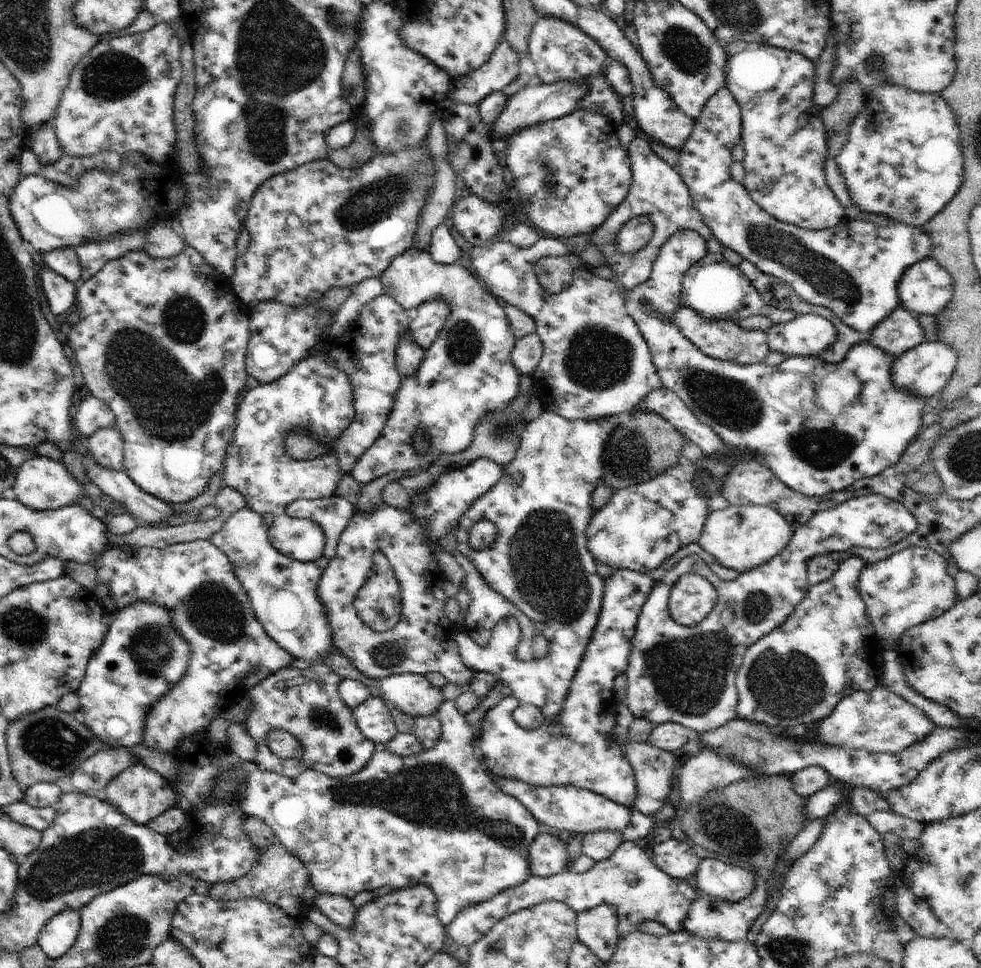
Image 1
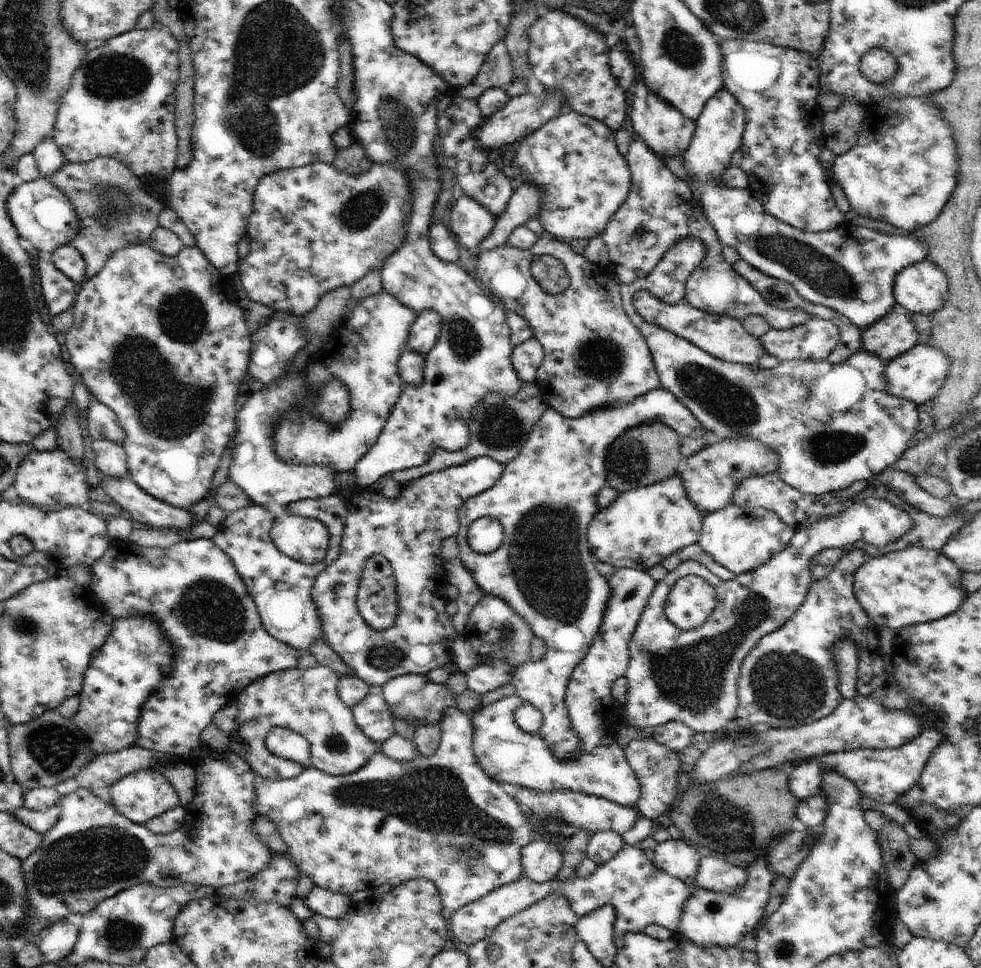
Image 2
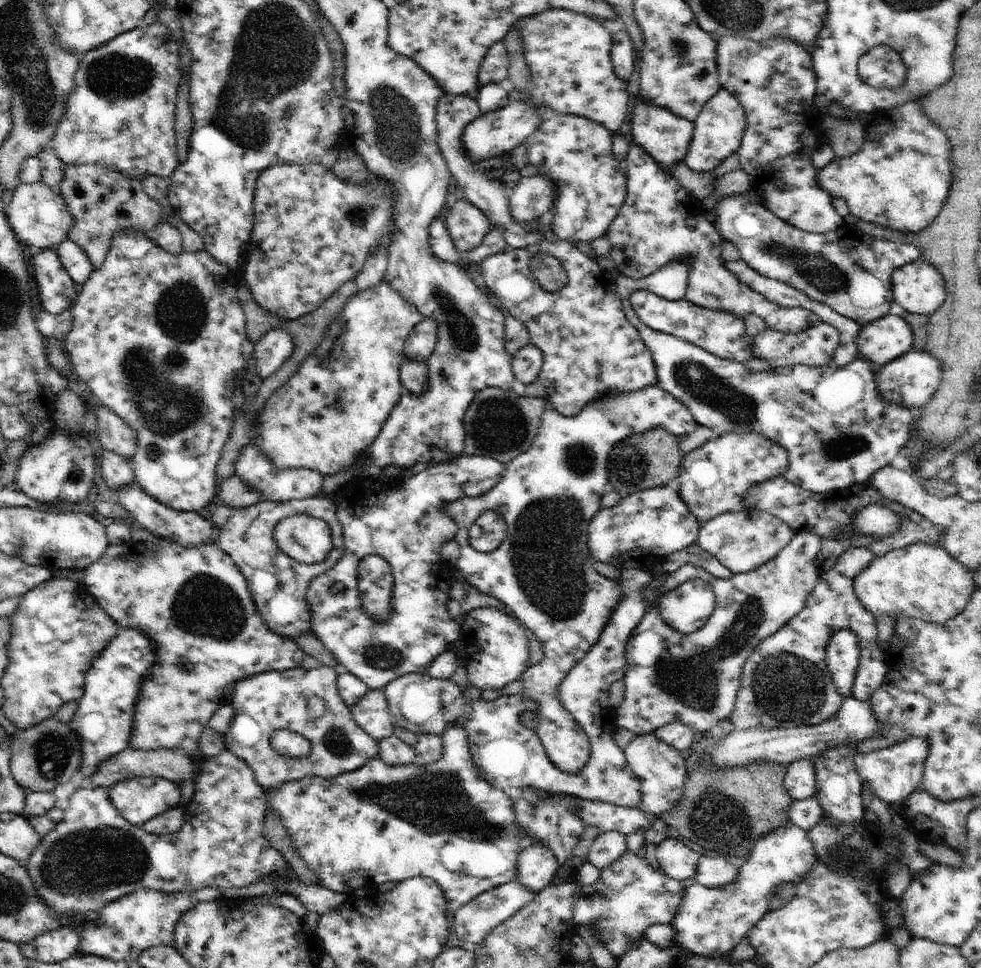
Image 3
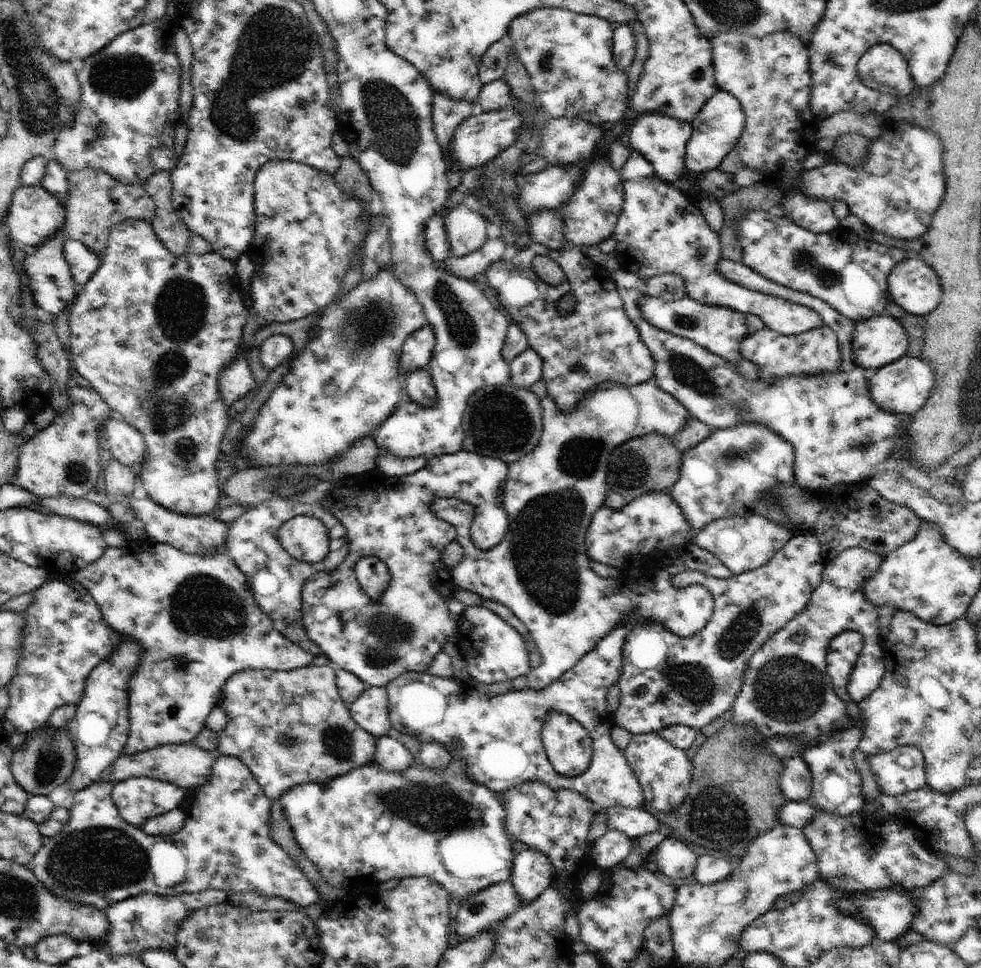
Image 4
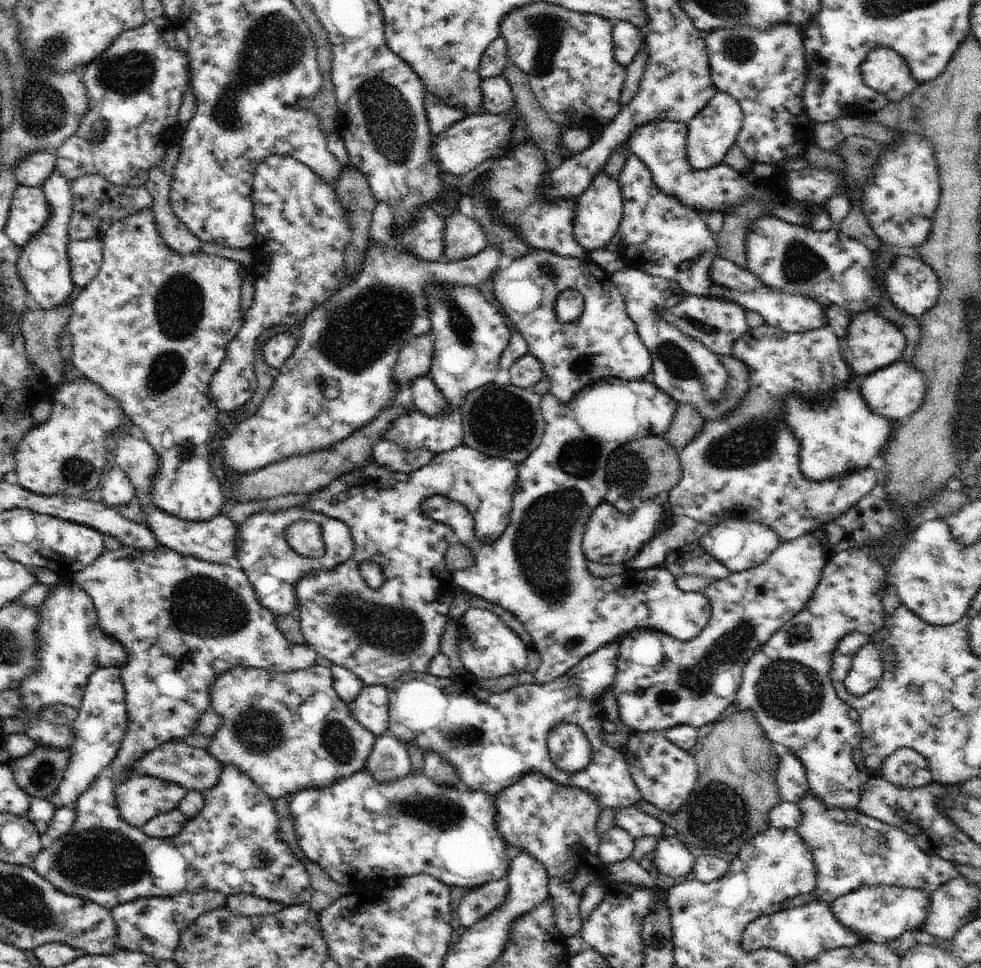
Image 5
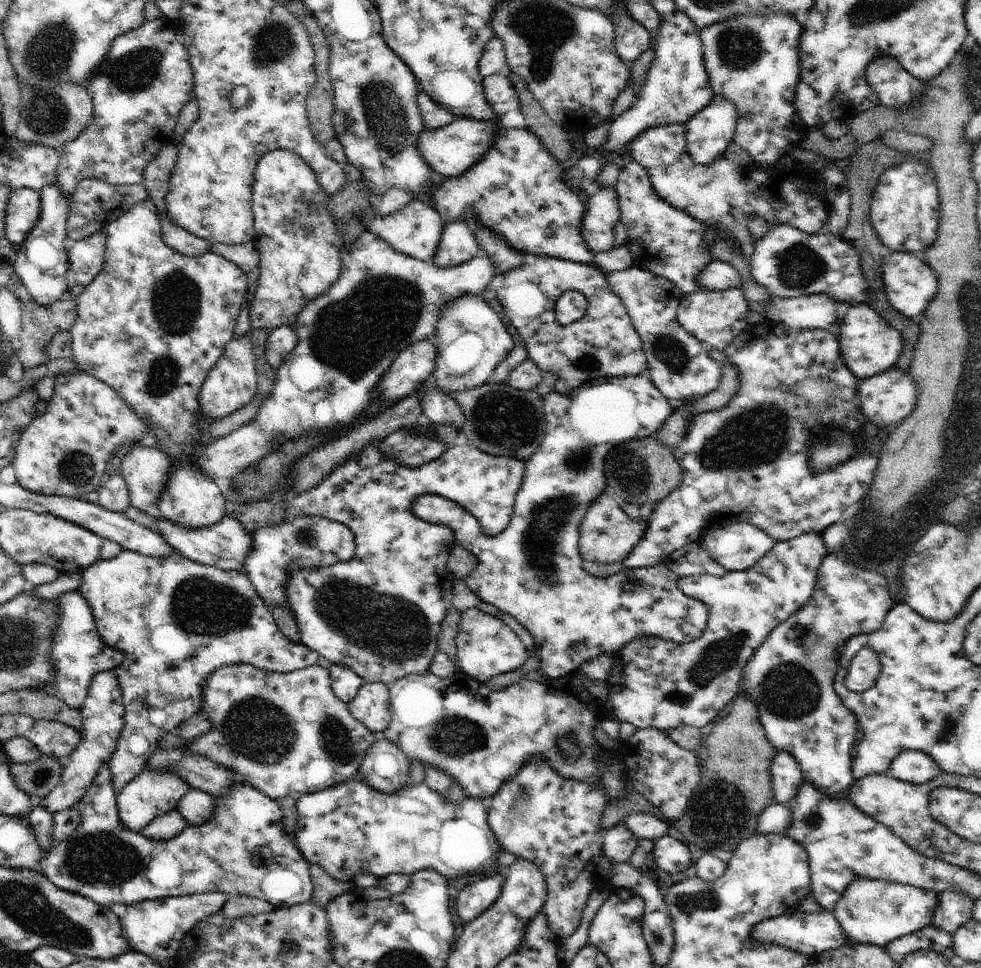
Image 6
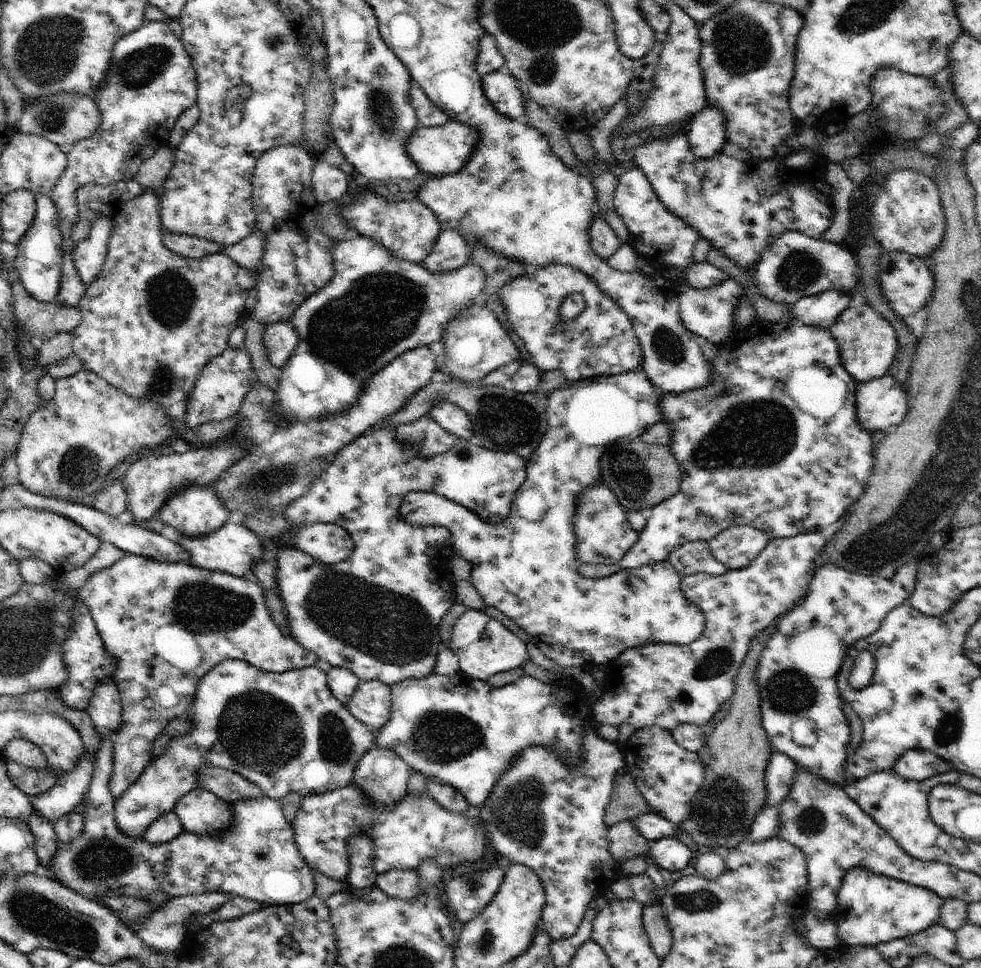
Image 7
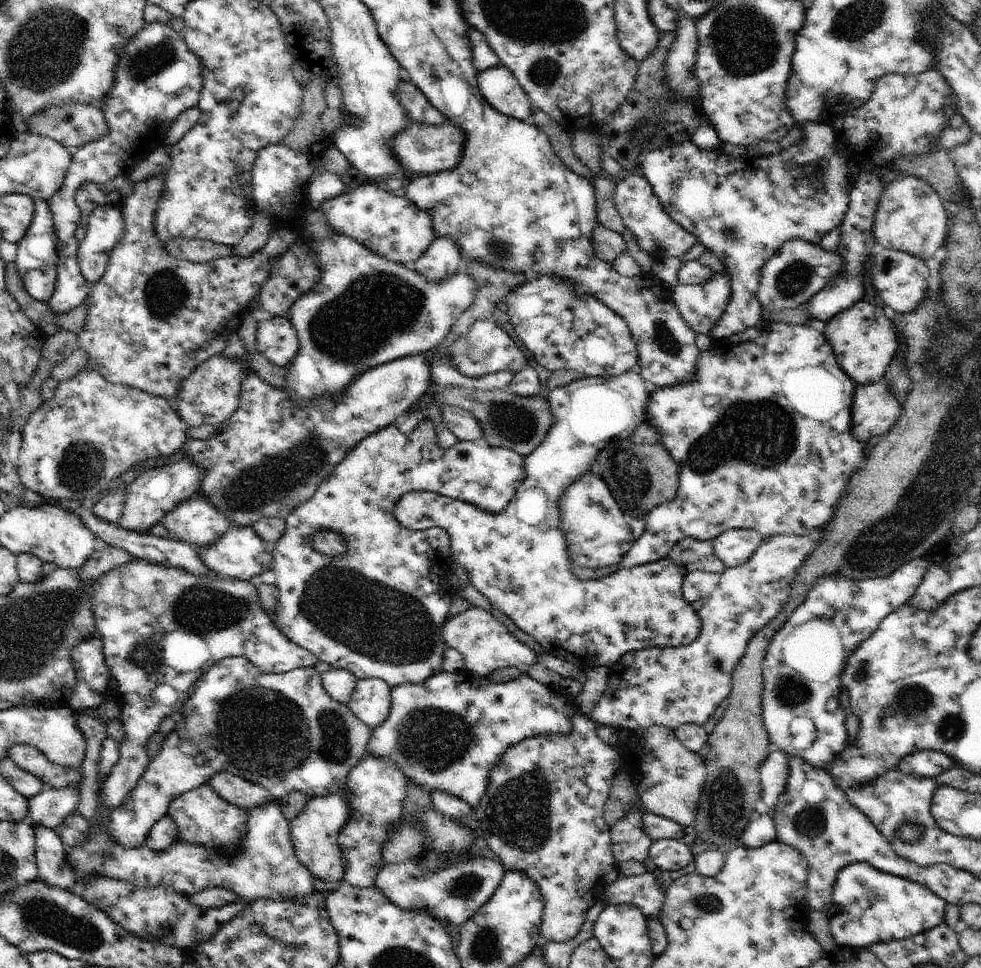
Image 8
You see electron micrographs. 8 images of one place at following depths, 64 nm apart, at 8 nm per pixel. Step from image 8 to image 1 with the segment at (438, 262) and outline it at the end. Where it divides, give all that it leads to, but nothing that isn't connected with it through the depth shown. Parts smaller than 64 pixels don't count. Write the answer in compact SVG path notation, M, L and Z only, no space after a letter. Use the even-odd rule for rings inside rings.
M467 194L452 206L452 222L460 236L474 247L482 247L503 225L506 212L484 199Z

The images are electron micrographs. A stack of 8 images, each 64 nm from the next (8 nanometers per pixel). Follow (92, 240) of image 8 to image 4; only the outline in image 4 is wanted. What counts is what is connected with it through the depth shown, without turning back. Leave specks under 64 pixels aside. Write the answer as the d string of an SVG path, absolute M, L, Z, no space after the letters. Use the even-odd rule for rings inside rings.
M66 238L63 248L70 272L76 286L81 289L100 268L101 256L96 254L87 244Z

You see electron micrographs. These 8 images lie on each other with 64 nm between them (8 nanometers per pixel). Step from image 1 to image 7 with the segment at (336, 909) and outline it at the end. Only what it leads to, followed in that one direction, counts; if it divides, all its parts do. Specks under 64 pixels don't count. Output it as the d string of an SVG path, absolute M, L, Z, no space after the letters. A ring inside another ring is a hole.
M112 738L108 742L102 745L102 748L99 750L98 756L96 757L95 770L93 778L88 788L88 792L84 798L82 798L82 803L79 807L79 811L84 816L84 828L82 828L82 834L76 838L76 840L70 840L68 844L59 843L58 850L56 850L56 856L52 858L52 864L50 864L50 870L47 872L51 875L51 878L56 880L58 884L65 886L68 889L71 889L74 892L80 893L88 899L93 898L102 898L102 894L108 894L110 892L120 892L120 894L126 894L130 898L148 898L150 894L158 894L159 892L164 892L170 897L181 898L187 895L200 895L206 892L222 892L227 894L232 894L233 896L242 896L243 898L248 898L248 900L256 900L260 903L265 903L266 905L272 906L284 906L298 904L306 902L308 898L311 898L315 892L315 882L314 882L314 873L308 866L308 862L304 859L304 856L300 854L298 846L295 842L295 832L291 823L287 822L287 819L284 817L282 808L280 807L280 802L265 798L244 798L236 804L229 804L232 808L232 816L234 816L234 822L230 826L230 830L224 830L224 832L218 832L216 836L214 834L204 834L204 836L196 836L192 832L184 832L180 834L177 838L174 838L168 844L150 844L144 838L130 838L130 835L125 834L124 830L120 830L116 823L115 816L115 803L114 796L110 794L110 780L112 776Z

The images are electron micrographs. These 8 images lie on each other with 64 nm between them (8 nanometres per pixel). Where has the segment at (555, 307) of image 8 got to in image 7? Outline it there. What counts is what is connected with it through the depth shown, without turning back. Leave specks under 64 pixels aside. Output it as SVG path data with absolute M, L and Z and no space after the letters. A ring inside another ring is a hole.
M550 264L544 268L528 267L524 276L514 278L506 286L502 286L499 297L504 304L508 321L516 335L524 342L524 346L534 362L533 365L542 373L557 369L564 372L566 382L562 388L568 388L574 382L582 380L638 371L644 362L642 348L628 314L625 314L625 311L616 305L614 298L610 298L604 290L600 290L600 286L598 286L598 282L594 282L594 278L590 278L582 270L574 270L572 266L566 264ZM573 293L582 294L587 306L576 321L564 324L560 320L560 304L564 302L566 296Z

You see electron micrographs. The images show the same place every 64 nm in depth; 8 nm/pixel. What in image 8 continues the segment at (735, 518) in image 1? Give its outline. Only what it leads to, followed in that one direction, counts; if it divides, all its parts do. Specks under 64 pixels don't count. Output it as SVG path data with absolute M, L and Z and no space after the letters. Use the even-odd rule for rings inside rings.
M752 529L727 530L711 542L716 558L719 558L725 568L739 567L752 556L752 553L767 539Z

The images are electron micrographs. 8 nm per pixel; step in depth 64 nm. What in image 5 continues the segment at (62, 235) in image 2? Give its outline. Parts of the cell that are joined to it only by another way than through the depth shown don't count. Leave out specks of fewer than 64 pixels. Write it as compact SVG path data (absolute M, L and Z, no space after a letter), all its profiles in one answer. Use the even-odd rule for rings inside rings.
M18 185L13 192L4 231L14 245L23 248L43 229L50 213L42 187Z

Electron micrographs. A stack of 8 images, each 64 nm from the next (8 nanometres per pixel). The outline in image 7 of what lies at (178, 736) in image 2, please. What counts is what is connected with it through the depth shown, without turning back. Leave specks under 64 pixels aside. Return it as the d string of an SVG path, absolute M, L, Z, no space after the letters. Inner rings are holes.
M125 552L113 566L94 572L77 593L88 606L108 654L118 660L112 680L120 692L124 710L122 724L111 742L110 794L116 801L151 764L152 744L165 732L168 722L194 712L192 704L200 680L218 664L224 660L244 660L266 672L284 673L315 666L319 660L315 653L280 631L265 606L262 588L244 577L199 568L188 562L157 562Z

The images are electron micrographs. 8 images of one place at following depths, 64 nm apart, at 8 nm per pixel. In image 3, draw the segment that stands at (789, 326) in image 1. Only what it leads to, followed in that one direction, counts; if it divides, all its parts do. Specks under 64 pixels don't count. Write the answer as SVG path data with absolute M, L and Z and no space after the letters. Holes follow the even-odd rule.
M818 322L813 327L800 331L798 334L781 333L766 329L751 340L751 356L770 363L770 369L775 371L780 367L804 365L806 367L832 366L836 349L839 345L840 333L836 327L828 323Z

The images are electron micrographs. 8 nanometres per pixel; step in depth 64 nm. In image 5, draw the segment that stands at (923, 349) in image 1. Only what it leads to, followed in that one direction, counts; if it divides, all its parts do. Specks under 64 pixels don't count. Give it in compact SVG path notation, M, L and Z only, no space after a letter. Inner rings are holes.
M902 360L875 372L864 379L860 384L861 393L866 406L874 413L886 417L892 424L899 424L914 414L922 404L926 382L923 374L914 364Z

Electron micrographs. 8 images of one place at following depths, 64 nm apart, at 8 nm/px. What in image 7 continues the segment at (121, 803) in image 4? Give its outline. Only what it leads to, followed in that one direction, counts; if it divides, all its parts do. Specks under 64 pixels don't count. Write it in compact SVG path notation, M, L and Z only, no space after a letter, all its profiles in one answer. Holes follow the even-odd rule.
M224 660L224 662L218 664L209 674L206 674L196 690L196 698L194 704L192 704L194 710L192 715L192 724L194 728L184 734L184 736L178 736L178 738L172 737L166 752L159 757L153 758L151 764L140 774L140 777L131 786L128 786L128 790L118 798L115 803L115 816L116 823L120 830L124 830L125 834L130 835L130 838L143 838L144 832L148 830L148 826L152 825L160 816L167 814L172 811L174 804L191 792L194 788L197 788L198 784L198 770L204 766L216 766L217 768L224 768L230 770L235 774L240 774L248 782L252 782L252 785L258 786L265 797L279 801L291 793L317 793L319 791L332 792L338 788L348 786L352 783L352 776L356 772L356 766L360 763L364 754L374 745L376 738L376 732L372 731L368 726L359 722L354 716L348 711L346 705L341 704L330 692L327 682L327 674L315 666L309 668L290 670L284 673L270 673L264 670L254 667L252 664L245 662L244 660Z

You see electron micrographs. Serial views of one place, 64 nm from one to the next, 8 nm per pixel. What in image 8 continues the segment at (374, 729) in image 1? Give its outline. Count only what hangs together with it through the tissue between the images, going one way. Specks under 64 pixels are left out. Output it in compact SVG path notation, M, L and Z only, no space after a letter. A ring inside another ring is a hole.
M379 678L357 679L348 706L364 724L375 729L388 718L392 687Z

